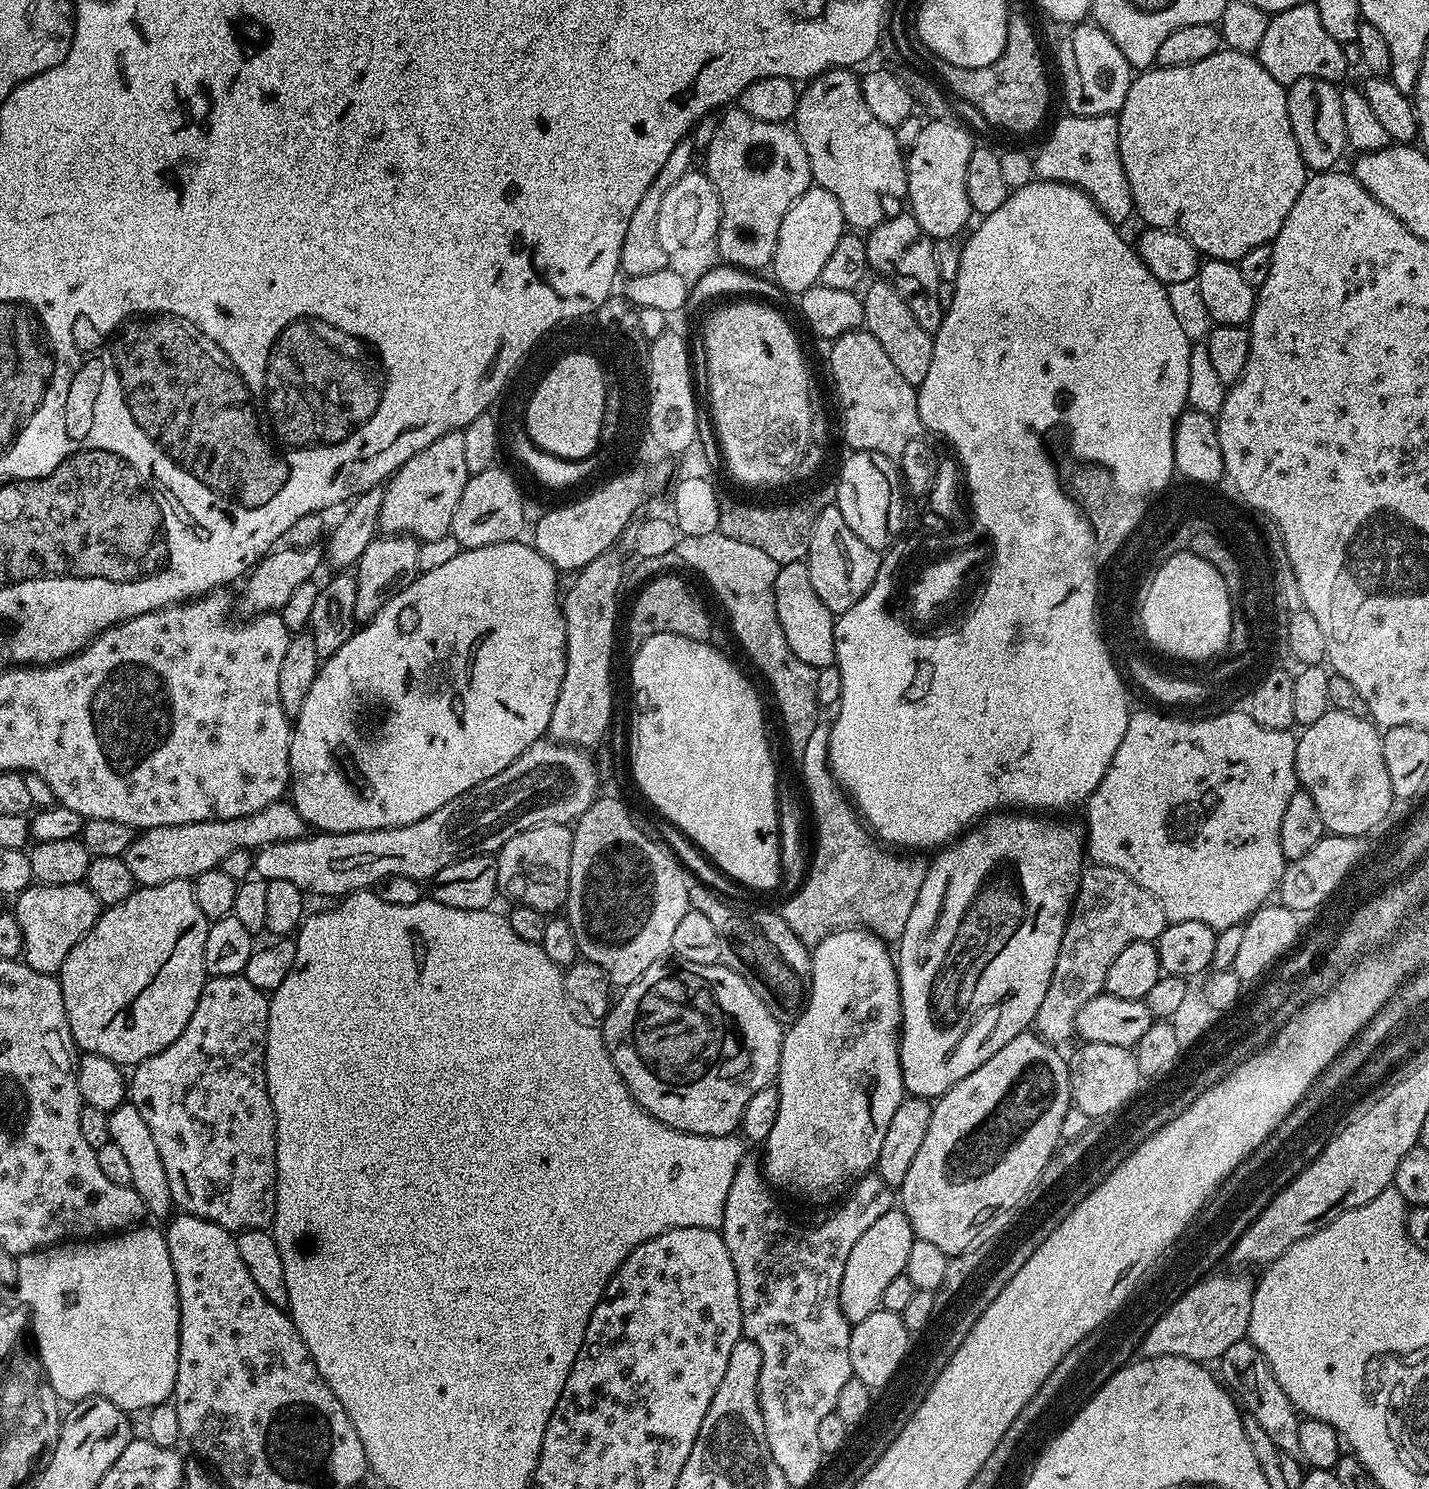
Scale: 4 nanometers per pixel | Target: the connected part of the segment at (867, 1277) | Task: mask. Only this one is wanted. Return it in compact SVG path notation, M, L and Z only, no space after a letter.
M892 1207L850 1250L850 1258L846 1258L846 1270L842 1270L842 1286L840 1287L840 1309L846 1314L849 1324L862 1322L862 1318L870 1318L881 1308L882 1294L887 1284L894 1278L904 1275L906 1258L910 1258L910 1246L917 1240L910 1226L910 1218L899 1207Z

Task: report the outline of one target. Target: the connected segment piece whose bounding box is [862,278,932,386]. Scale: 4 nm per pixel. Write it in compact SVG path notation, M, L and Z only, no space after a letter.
M876 278L873 281L872 285L871 283L867 285L868 293L863 293L862 296L864 301L863 327L870 334L874 334L874 338L878 338L882 350L886 350L890 362L894 362L898 374L902 374L906 382L918 386L930 371L932 336L926 330L922 330L922 326L918 326L918 318L914 318L910 306L906 306L906 302L898 294L894 285L883 278Z

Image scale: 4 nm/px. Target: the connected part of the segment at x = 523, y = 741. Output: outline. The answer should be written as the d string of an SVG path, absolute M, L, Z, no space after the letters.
M511 540L510 542L502 542L494 546L466 548L460 551L458 558L438 566L438 570L419 573L413 584L406 586L406 590L397 592L391 600L386 602L386 606L382 606L382 610L378 610L378 614L373 620L369 620L363 626L357 627L349 640L333 656L327 657L321 663L320 669L316 672L314 682L310 686L310 692L306 694L306 698L302 702L302 710L294 718L292 741L288 747L290 803L298 810L298 814L304 820L305 825L312 827L313 824L316 827L313 829L320 832L369 832L372 828L397 828L398 826L406 826L410 822L418 822L426 814L434 814L434 810L438 810L438 806L446 806L446 802L466 794L474 786L478 786L482 782L494 778L494 774L506 770L506 766L510 766L510 762L514 762L530 745L542 739L550 726L550 718L554 714L554 702L558 702L558 690L562 690L562 678L566 674L566 650L564 649L566 646L566 626L564 625L562 600L558 592L556 596L556 576L558 577L557 569L553 568L549 560L542 558L539 550L528 542Z

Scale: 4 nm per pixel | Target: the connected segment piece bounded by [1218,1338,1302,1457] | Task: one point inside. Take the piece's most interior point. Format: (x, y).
(1246, 1372)

